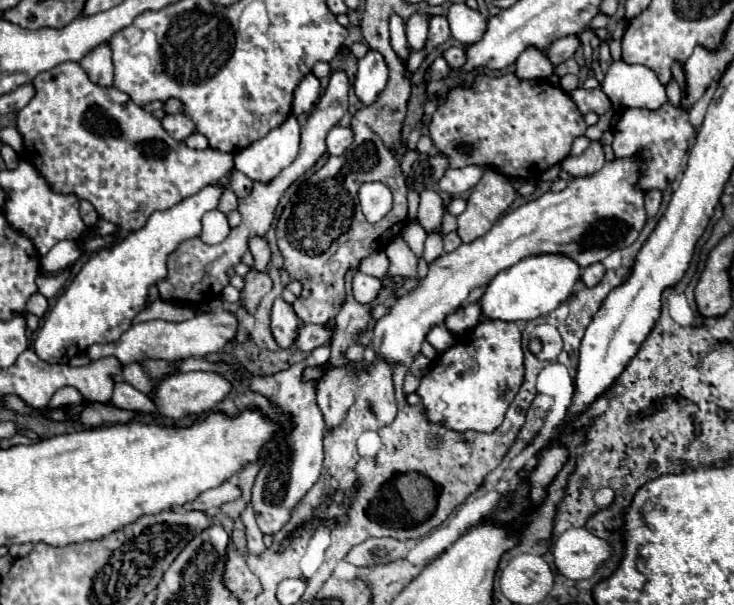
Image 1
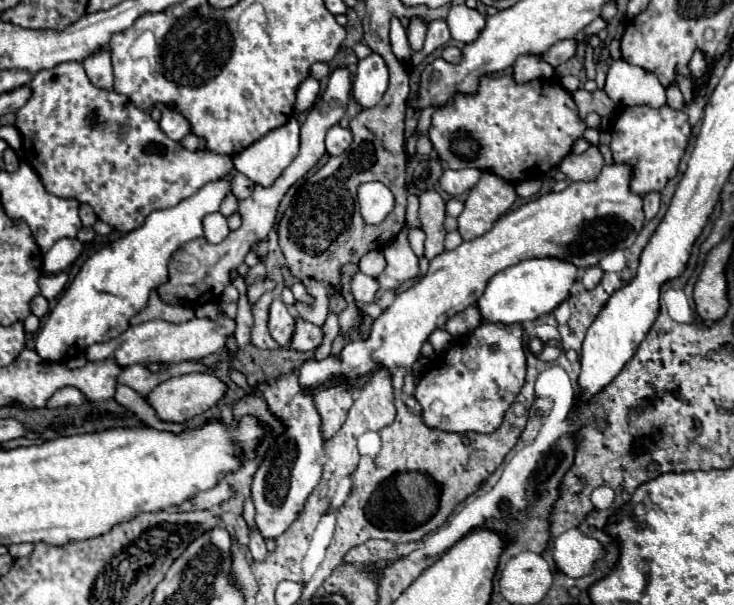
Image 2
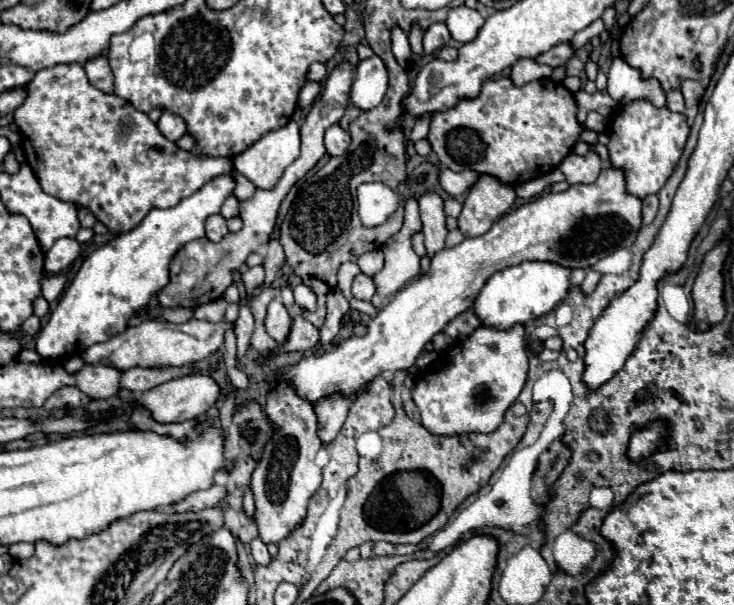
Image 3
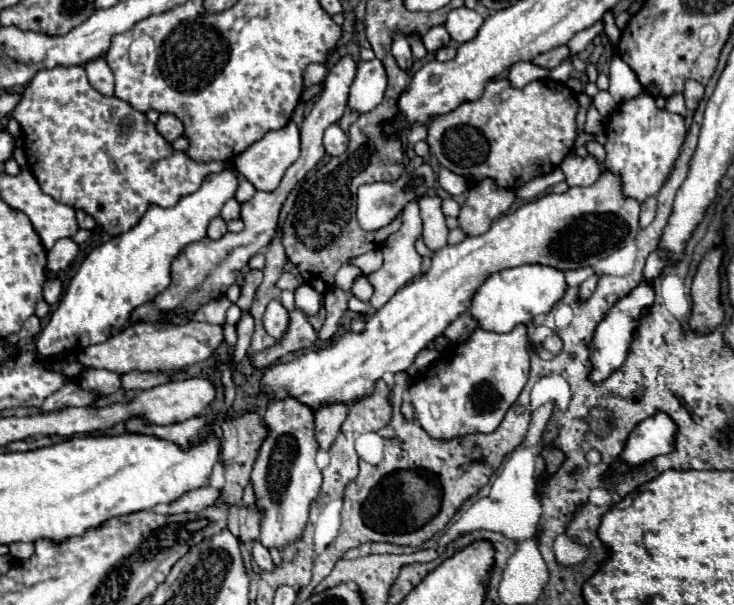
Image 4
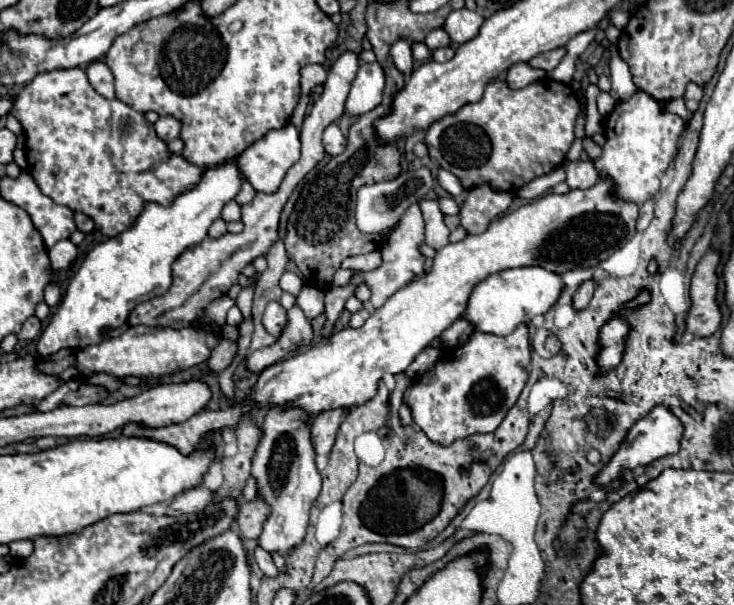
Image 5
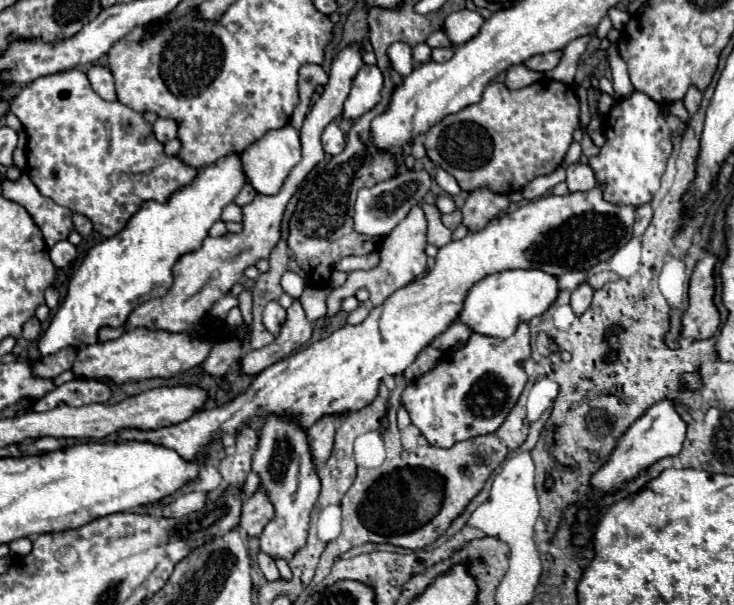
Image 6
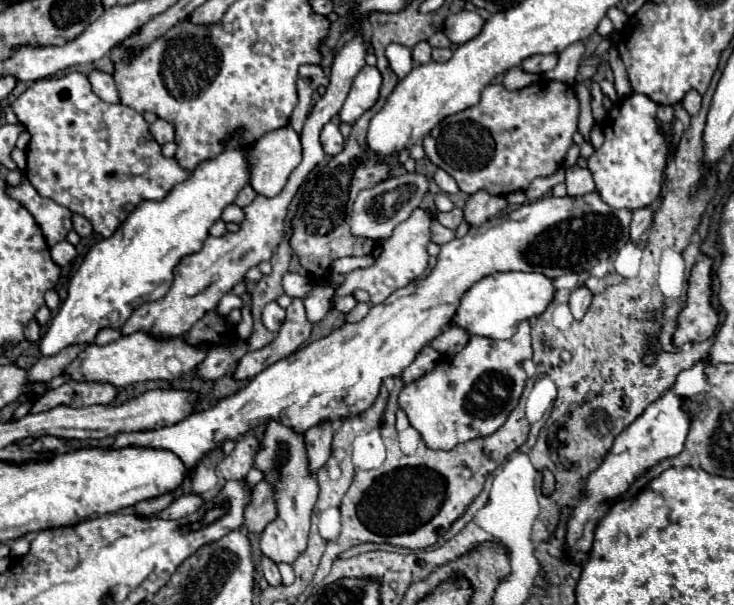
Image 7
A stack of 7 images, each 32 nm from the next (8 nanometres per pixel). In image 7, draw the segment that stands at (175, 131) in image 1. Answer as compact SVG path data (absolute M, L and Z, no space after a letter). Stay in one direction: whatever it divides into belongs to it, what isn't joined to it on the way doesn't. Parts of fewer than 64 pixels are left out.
M160 118L154 124L150 124L150 134L154 136L154 140L160 146L174 140L174 128L172 128L172 124L168 124L166 120L160 120Z

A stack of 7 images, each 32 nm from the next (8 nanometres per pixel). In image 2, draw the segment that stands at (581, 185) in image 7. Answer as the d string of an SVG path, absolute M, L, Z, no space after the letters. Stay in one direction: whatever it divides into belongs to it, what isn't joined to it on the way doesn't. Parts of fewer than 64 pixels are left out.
M590 146L584 154L568 154L558 166L570 182L594 180L602 170L602 156L596 146Z

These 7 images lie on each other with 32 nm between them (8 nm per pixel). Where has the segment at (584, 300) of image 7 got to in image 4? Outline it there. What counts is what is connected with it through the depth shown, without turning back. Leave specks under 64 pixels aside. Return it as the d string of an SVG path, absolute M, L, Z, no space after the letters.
M592 274L588 280L582 282L580 292L578 292L578 302L580 302L580 304L584 304L584 302L592 296L592 292L594 292L594 288L596 288L596 282L598 282L598 276L596 276L596 274Z

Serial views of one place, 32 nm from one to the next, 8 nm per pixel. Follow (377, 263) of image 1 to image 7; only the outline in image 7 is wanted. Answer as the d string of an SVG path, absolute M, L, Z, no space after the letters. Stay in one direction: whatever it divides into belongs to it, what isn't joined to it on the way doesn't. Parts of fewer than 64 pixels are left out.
M360 256L360 258L336 258L330 262L330 272L334 274L342 274L346 276L348 272L356 270L356 268L366 268L368 264L372 264L372 256Z

